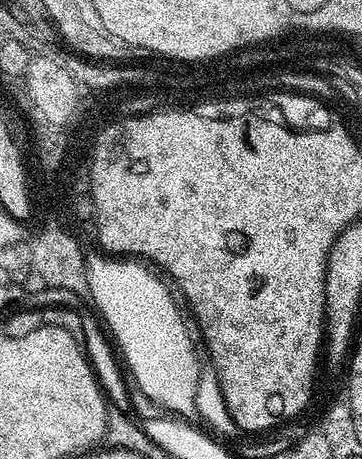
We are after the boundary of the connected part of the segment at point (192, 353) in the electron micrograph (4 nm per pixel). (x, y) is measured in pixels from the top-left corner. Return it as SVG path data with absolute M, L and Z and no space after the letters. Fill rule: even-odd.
M88 259L87 264L86 264L86 276L87 276L87 280L89 281L89 298L91 299L91 302L94 302L94 304L92 303L92 305L95 307L96 313L98 315L100 315L100 317L103 319L104 325L107 327L108 333L111 335L112 341L115 343L116 349L119 351L120 357L123 359L123 362L124 362L123 357L125 357L125 362L127 365L129 365L129 370L131 373L133 373L133 378L135 381L137 381L138 388L141 389L142 392L145 393L146 396L149 397L150 400L153 401L155 405L162 406L162 408L165 409L162 411L168 412L170 415L176 416L178 419L189 420L189 419L192 419L194 417L194 415L196 415L196 413L197 413L196 404L195 404L195 392L196 392L196 388L198 387L200 368L201 368L203 362L202 362L201 358L197 359L197 350L195 347L193 347L193 338L191 335L189 335L189 330L187 327L185 327L184 320L181 319L181 310L179 307L177 307L178 299L176 297L174 297L175 299L173 299L172 296L169 295L168 288L165 287L164 284L161 283L160 280L157 279L156 276L152 274L152 272L154 273L154 271L152 269L149 269L150 271L144 270L144 268L141 267L140 265L142 265L142 263L137 260L121 260L117 264L110 265L109 262L98 262L97 259Z

